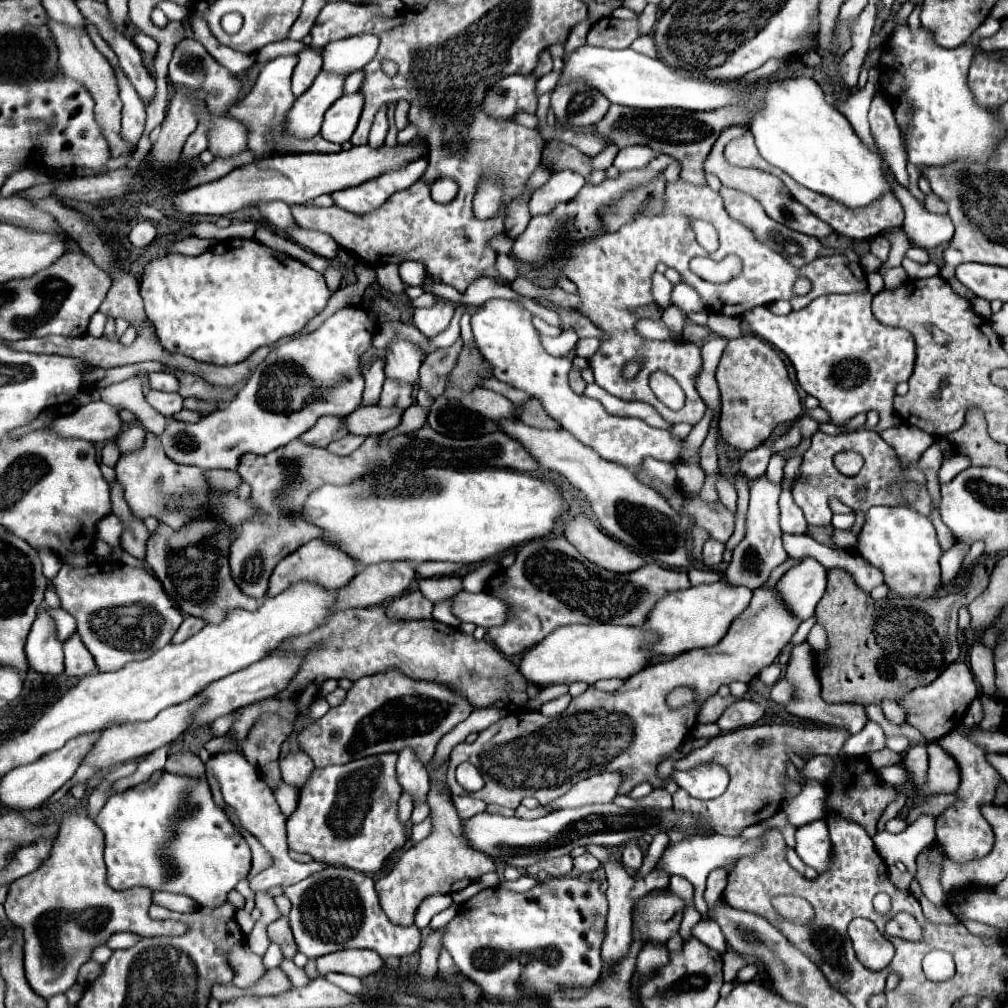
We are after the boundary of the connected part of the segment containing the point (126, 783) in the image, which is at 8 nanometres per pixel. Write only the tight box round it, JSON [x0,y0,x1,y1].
[114,743,171,792]

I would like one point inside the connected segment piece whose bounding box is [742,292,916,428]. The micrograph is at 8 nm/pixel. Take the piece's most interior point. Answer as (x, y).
(843, 356)

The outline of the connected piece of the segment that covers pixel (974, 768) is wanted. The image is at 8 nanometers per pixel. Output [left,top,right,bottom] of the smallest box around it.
[936,732,1004,864]

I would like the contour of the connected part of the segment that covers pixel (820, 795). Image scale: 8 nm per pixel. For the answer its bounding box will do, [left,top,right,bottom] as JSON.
[782,778,826,828]

